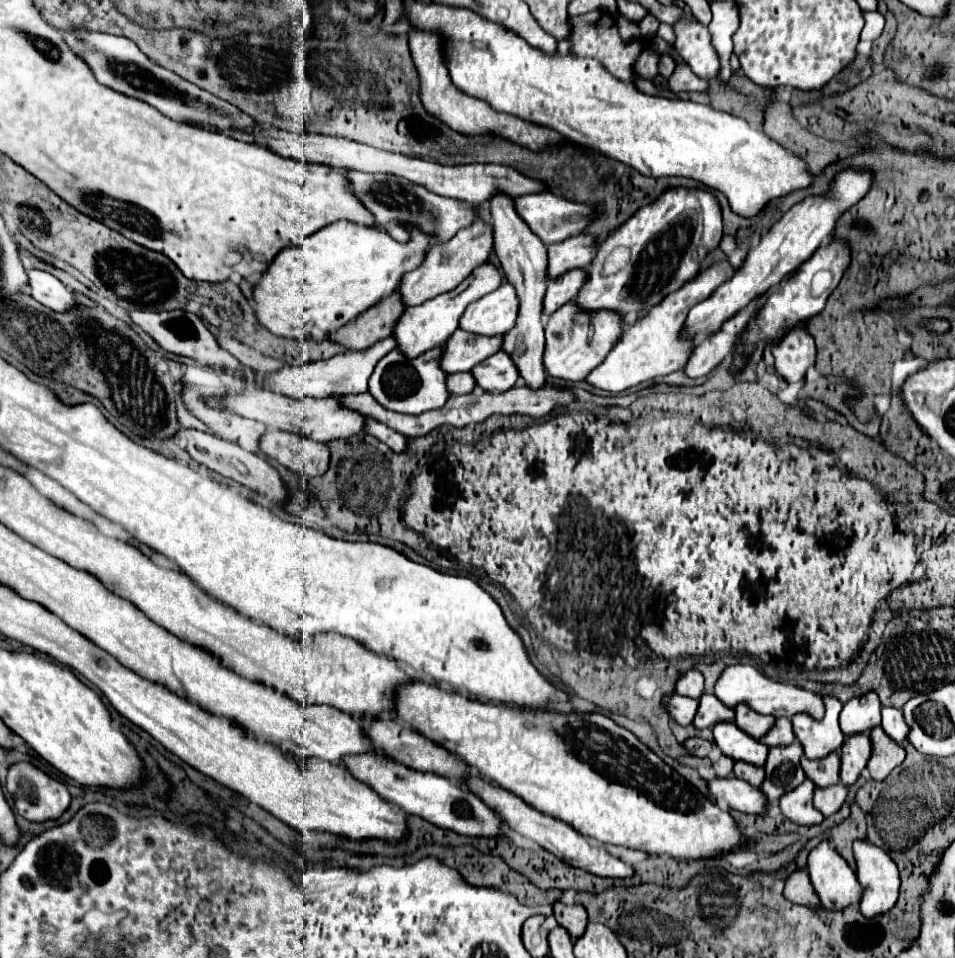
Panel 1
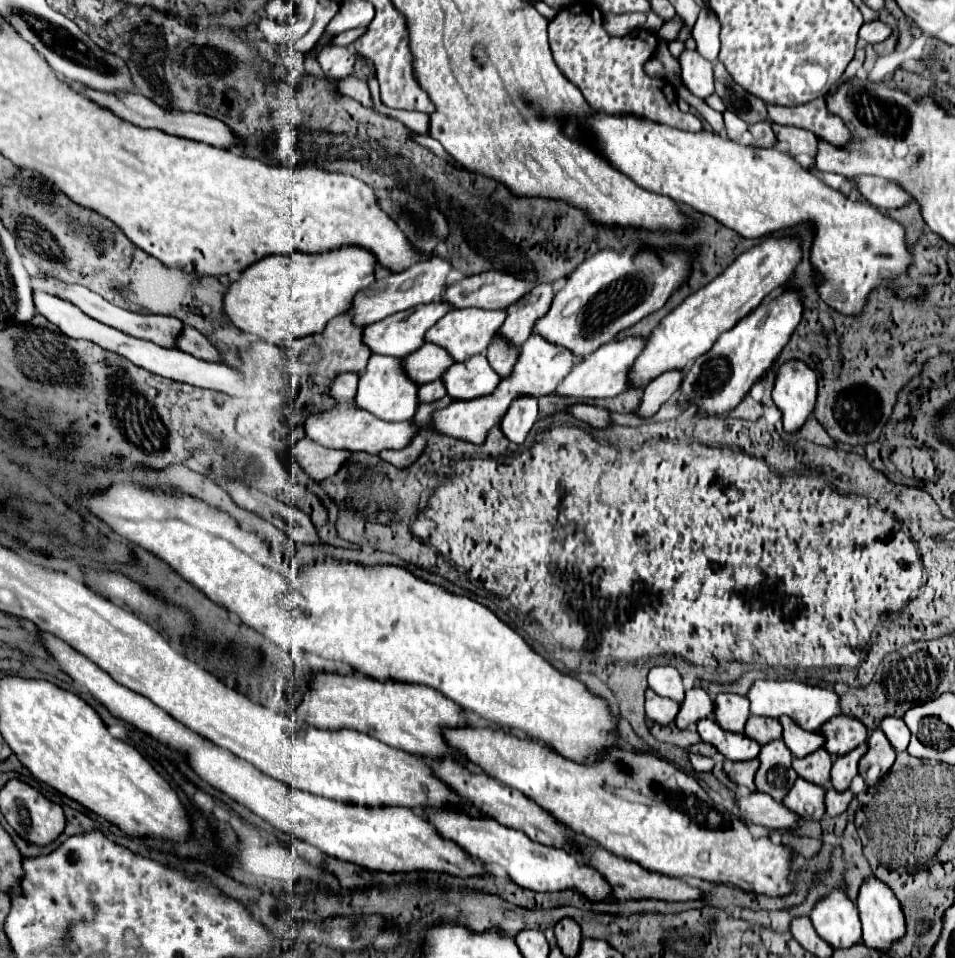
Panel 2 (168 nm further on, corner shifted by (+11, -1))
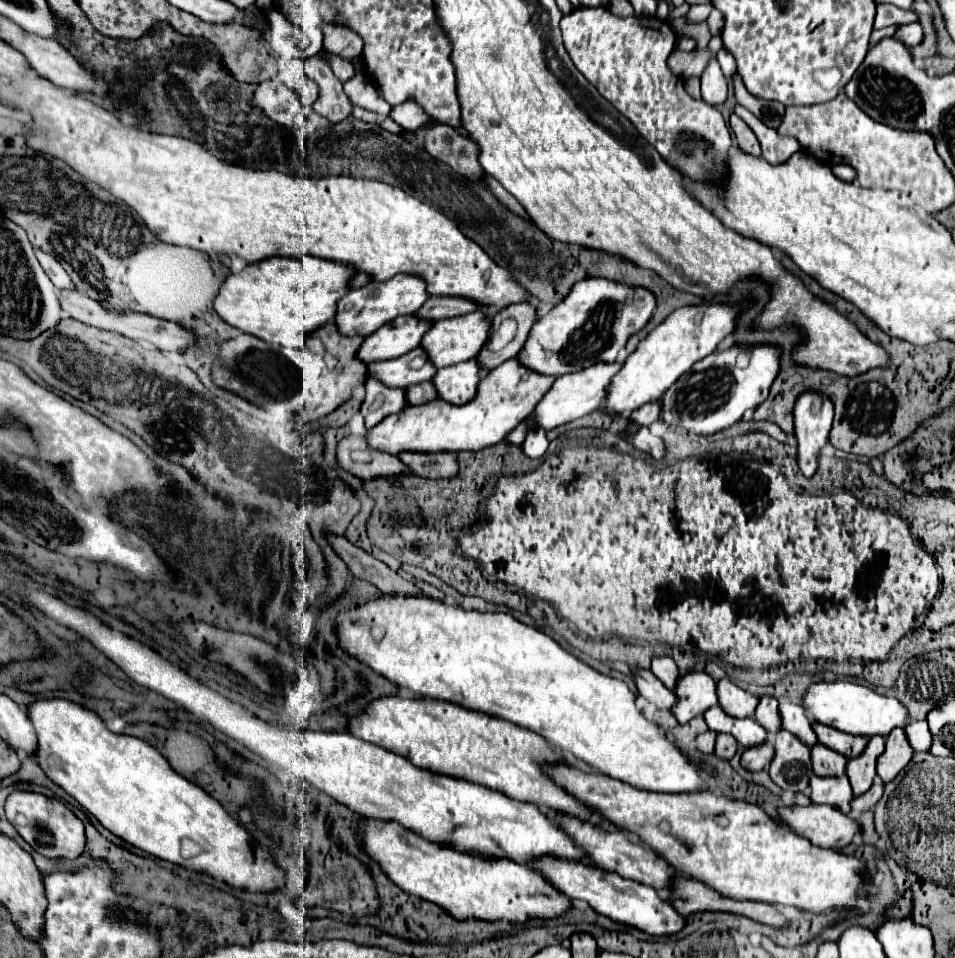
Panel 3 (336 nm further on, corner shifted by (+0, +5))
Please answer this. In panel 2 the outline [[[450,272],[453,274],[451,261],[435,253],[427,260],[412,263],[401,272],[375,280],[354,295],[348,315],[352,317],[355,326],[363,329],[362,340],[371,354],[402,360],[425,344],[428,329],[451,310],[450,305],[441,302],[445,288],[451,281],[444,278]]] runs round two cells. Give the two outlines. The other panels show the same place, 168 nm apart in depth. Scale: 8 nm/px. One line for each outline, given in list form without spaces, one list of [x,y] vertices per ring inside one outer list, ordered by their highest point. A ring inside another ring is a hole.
[[[435,253],[427,260],[412,263],[411,266],[398,273],[391,273],[382,280],[375,280],[370,286],[363,288],[354,295],[352,307],[348,315],[352,317],[355,326],[365,329],[386,316],[403,312],[415,306],[441,301],[445,288],[450,279],[444,280],[450,272],[453,274],[453,265],[448,258]]]
[[[436,301],[415,306],[414,308],[403,310],[403,312],[396,312],[396,314],[386,316],[379,322],[375,322],[375,324],[363,329],[363,343],[371,354],[381,354],[382,356],[390,356],[402,360],[425,344],[425,335],[428,329],[437,324],[449,310],[451,310],[451,307],[446,302]]]

